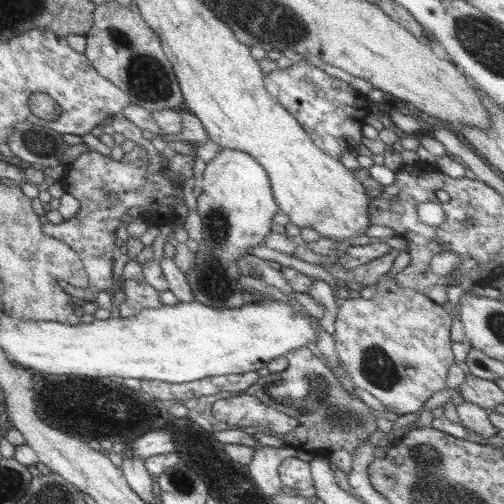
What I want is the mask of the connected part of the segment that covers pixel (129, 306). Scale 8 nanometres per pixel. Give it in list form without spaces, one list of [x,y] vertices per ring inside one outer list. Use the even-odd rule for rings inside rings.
[[[125,280],[122,290],[126,294],[126,300],[119,305],[121,317],[128,318],[143,308],[158,308],[162,305],[159,292],[145,281]]]

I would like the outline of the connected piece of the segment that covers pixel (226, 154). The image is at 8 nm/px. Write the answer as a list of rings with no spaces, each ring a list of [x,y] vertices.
[[[222,148],[214,156],[214,160],[206,163],[206,170],[198,185],[202,192],[198,196],[198,206],[195,210],[202,222],[203,244],[199,244],[198,252],[195,253],[195,267],[186,275],[188,286],[193,291],[194,299],[203,305],[210,305],[214,308],[240,308],[246,303],[246,290],[238,282],[242,273],[237,267],[237,260],[246,254],[248,248],[260,246],[261,242],[271,233],[273,217],[279,212],[272,188],[270,188],[268,174],[252,156],[240,150]]]

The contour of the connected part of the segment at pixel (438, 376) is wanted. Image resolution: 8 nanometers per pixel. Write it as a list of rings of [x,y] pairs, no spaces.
[[[389,272],[375,285],[373,298],[349,298],[340,302],[333,336],[339,361],[355,388],[370,392],[390,412],[398,415],[418,412],[434,393],[447,388],[446,375],[455,363],[450,339],[451,316],[423,293],[398,287]]]

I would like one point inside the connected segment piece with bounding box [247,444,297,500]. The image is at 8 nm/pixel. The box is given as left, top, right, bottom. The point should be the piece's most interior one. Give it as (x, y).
(264, 467)

